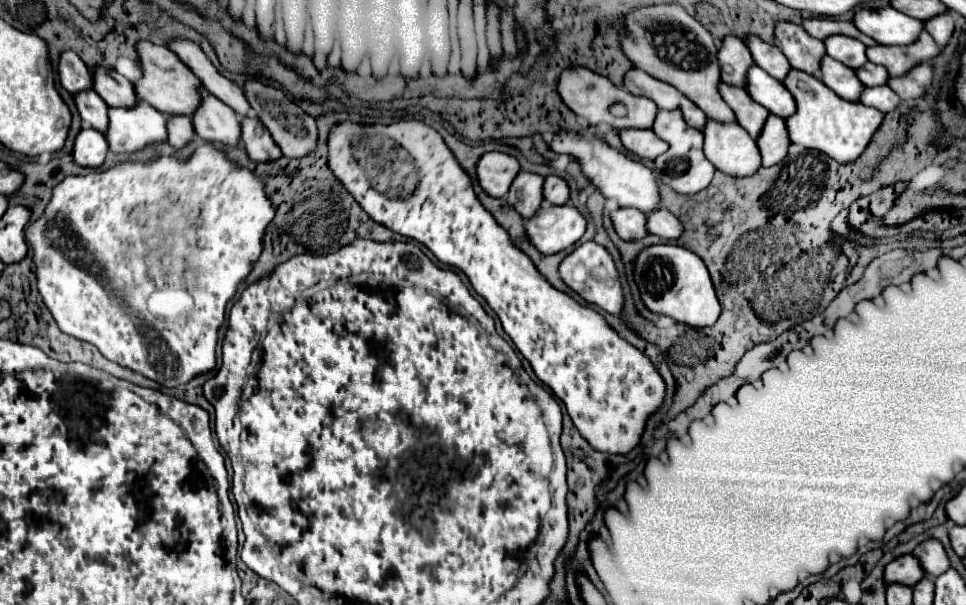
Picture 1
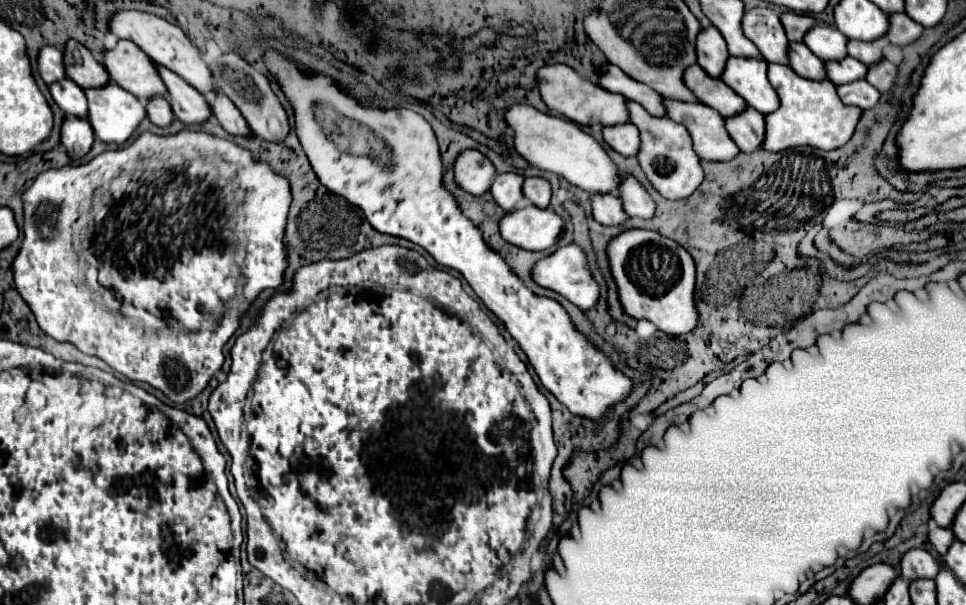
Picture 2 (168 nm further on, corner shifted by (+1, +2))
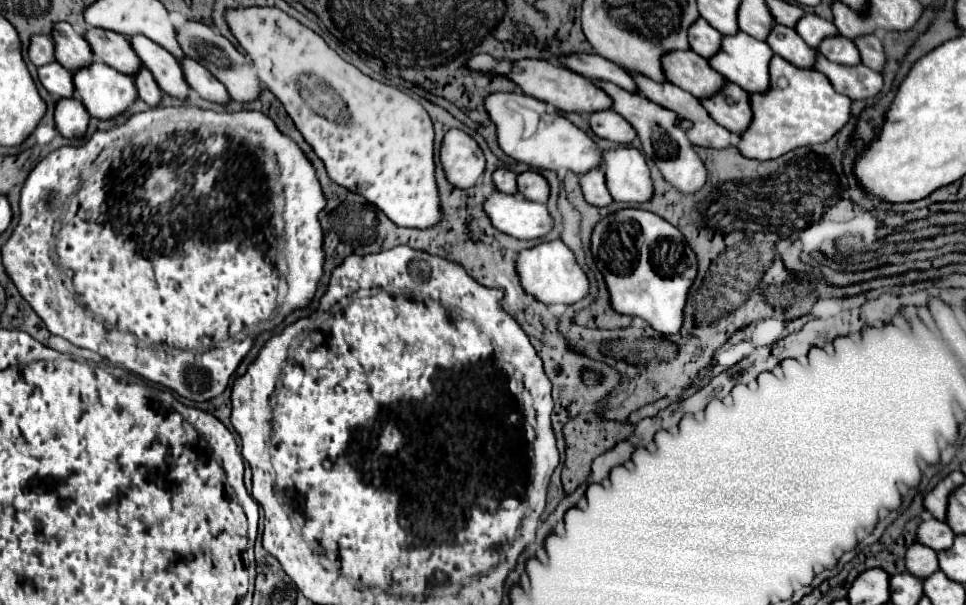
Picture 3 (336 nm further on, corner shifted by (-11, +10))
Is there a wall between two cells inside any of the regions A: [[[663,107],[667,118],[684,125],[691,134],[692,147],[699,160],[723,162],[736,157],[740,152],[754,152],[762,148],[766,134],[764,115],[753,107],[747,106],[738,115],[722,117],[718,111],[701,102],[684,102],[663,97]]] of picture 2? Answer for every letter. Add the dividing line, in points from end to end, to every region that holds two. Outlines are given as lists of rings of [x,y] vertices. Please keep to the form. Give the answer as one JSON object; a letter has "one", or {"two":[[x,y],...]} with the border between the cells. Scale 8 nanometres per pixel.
{"A":{"two":[[724,118],[723,124],[726,132],[740,151]]}}

